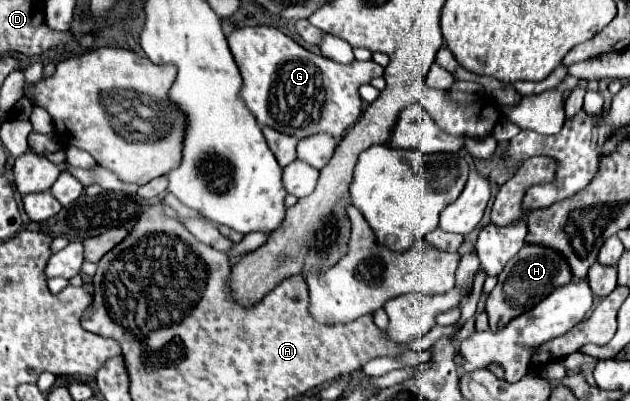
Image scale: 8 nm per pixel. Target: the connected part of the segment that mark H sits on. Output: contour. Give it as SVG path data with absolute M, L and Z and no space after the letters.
M525 244L513 260L505 266L505 270L499 276L497 286L487 296L485 312L489 314L489 326L493 330L503 328L509 320L519 316L519 312L525 312L527 308L533 308L539 300L549 296L553 290L557 290L563 284L569 284L573 280L571 268L565 260L565 256L553 248L539 246L539 244Z

